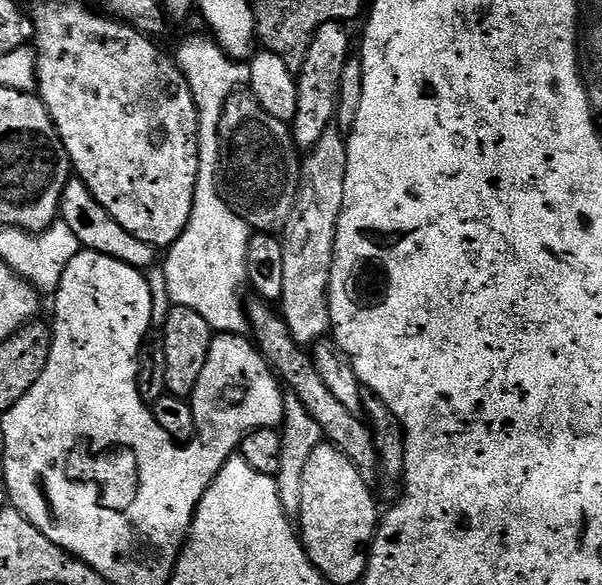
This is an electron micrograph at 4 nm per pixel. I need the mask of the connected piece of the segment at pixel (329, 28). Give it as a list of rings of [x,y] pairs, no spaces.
[[[339,20],[326,22],[310,42],[310,50],[306,54],[306,62],[300,67],[296,77],[298,86],[298,114],[294,114],[291,122],[292,141],[297,149],[312,148],[318,138],[333,123],[336,115],[336,103],[340,101],[340,83],[342,70],[348,65],[348,32]]]

